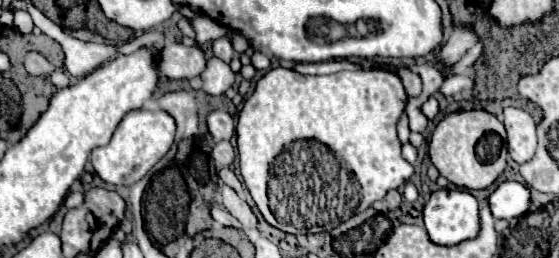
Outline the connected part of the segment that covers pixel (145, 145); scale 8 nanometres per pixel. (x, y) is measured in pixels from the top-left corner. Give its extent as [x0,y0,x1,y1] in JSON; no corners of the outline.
[90,110,176,186]

